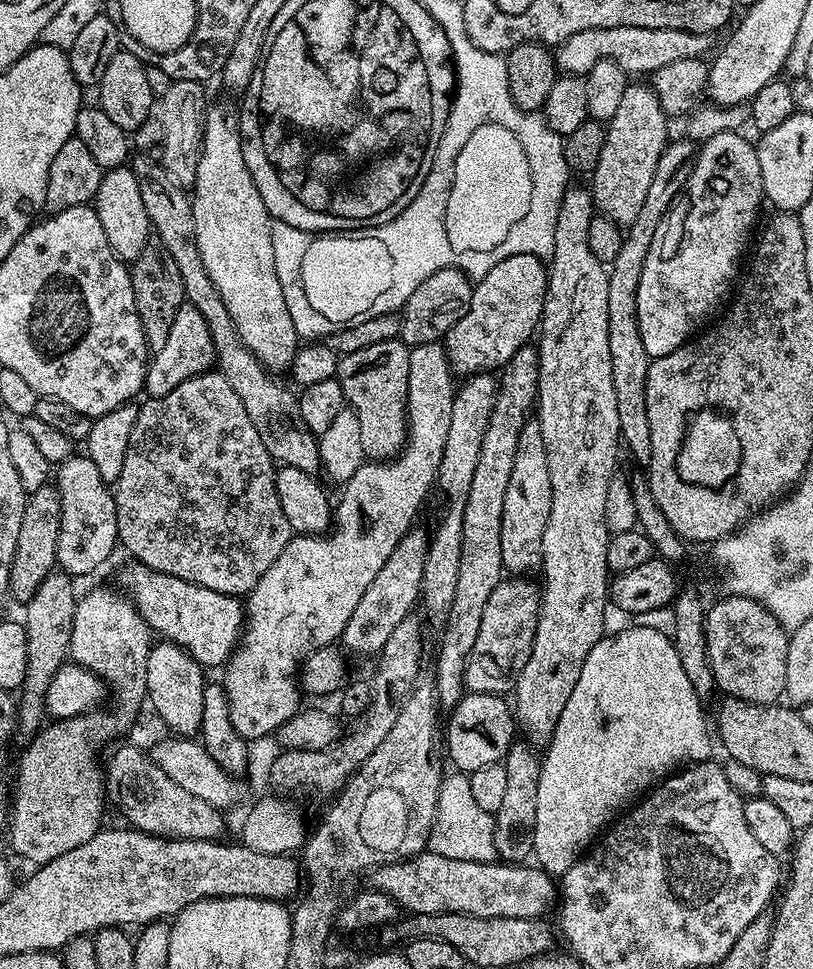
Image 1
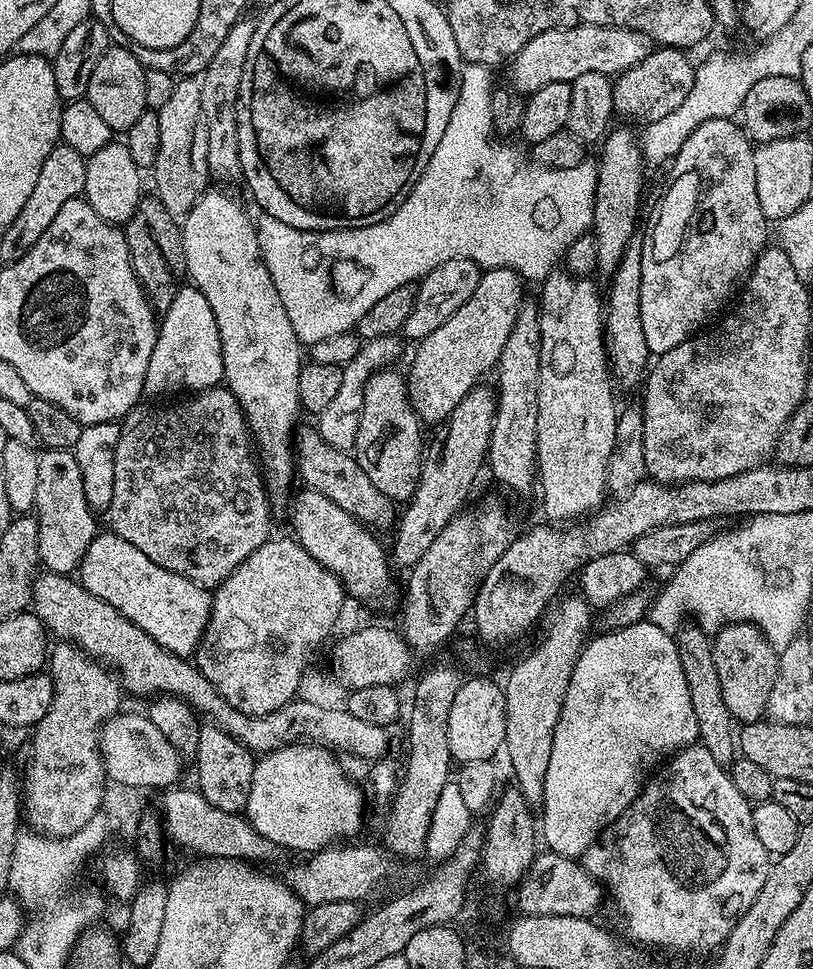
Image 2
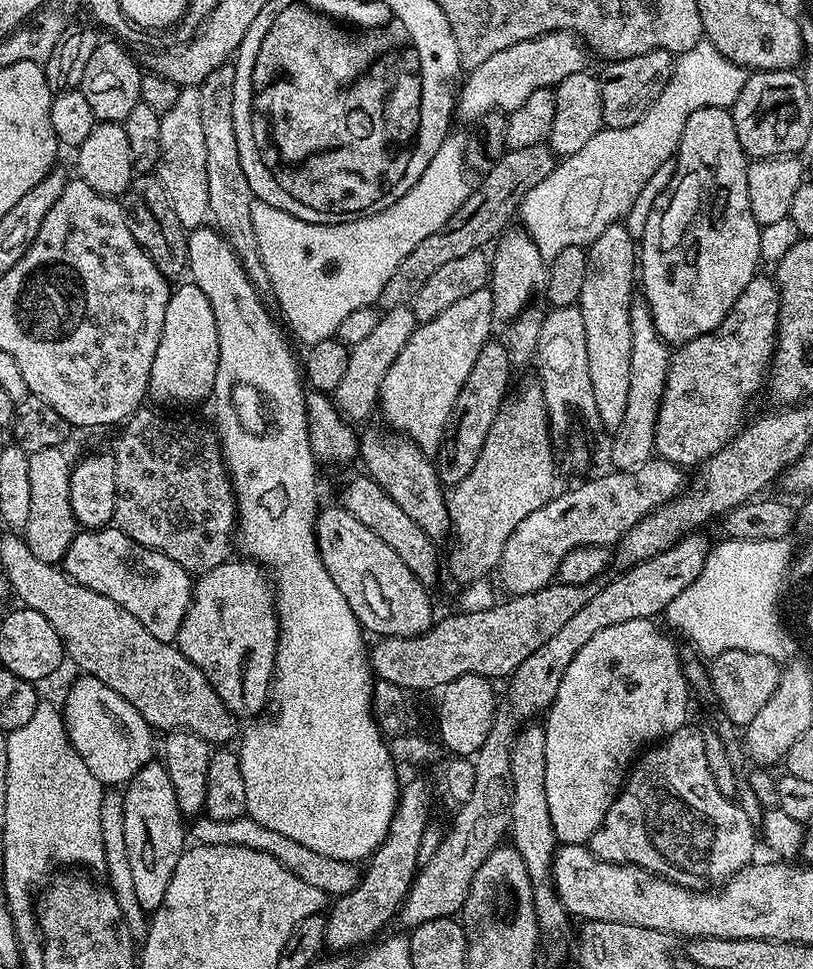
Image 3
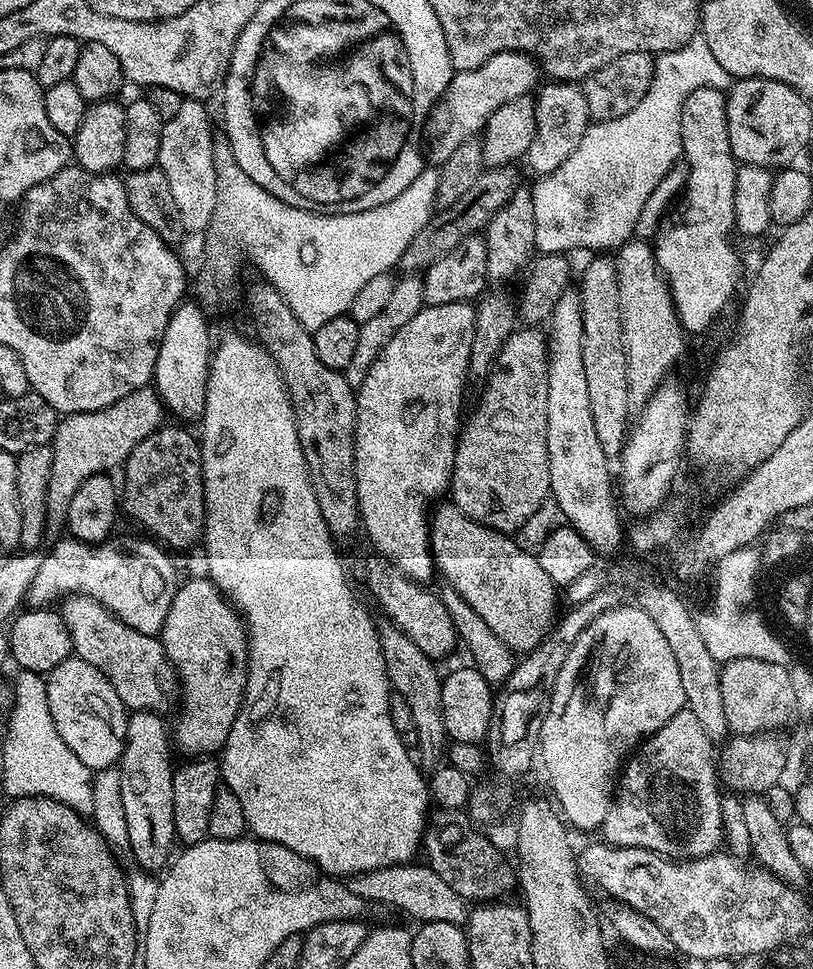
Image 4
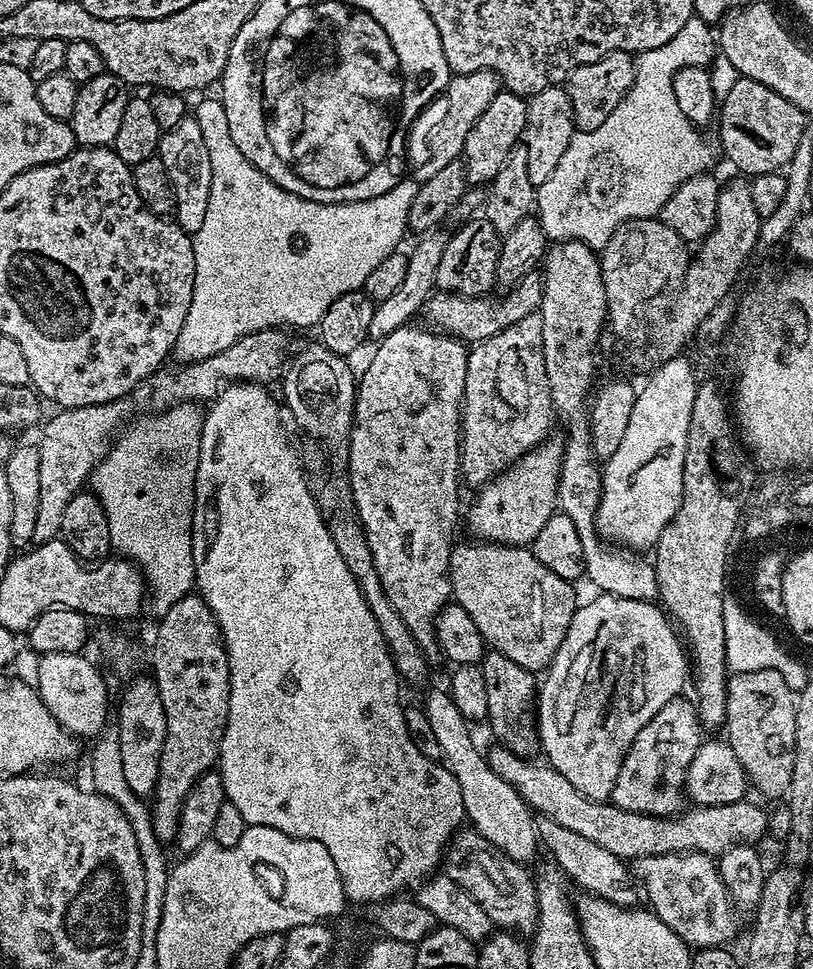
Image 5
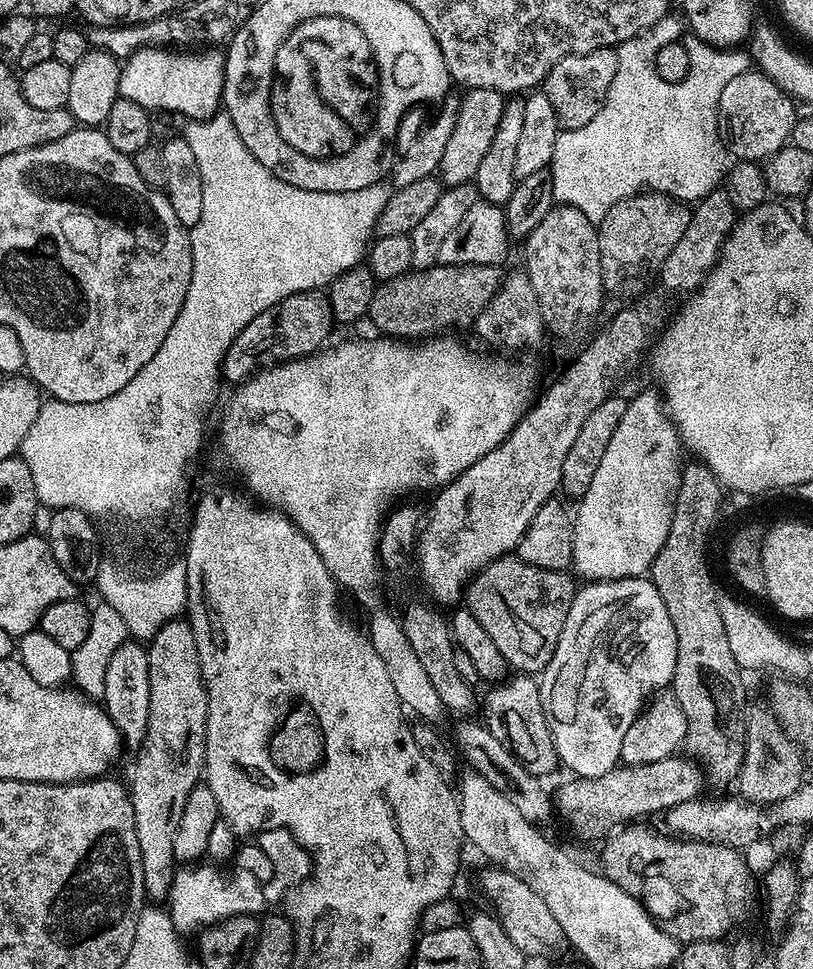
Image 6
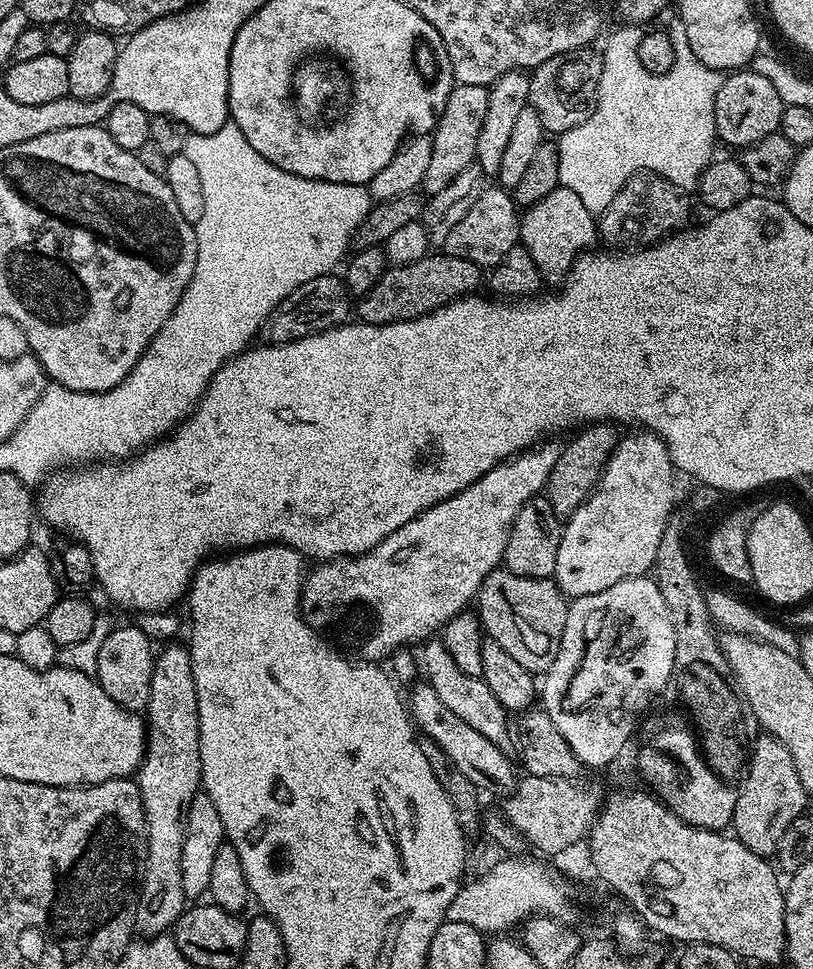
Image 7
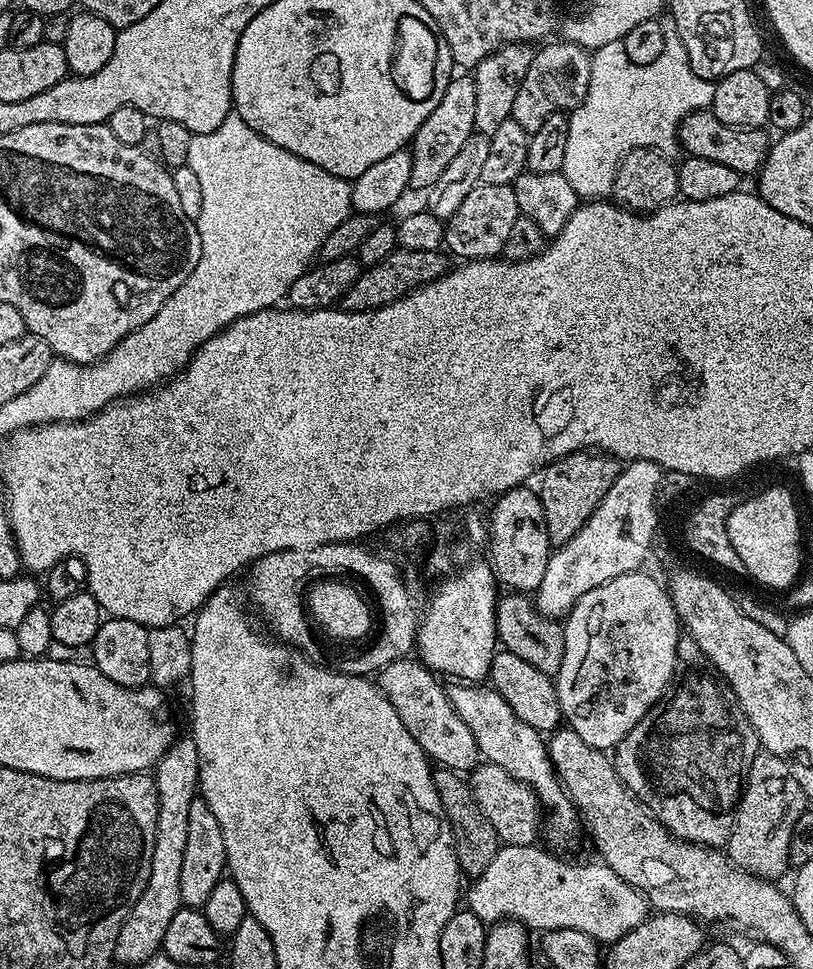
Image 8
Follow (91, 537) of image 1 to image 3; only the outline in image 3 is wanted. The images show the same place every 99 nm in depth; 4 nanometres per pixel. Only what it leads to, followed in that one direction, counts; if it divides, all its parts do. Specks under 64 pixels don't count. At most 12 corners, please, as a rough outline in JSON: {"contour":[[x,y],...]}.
{"contour":[[63,447],[28,453],[22,535],[59,565],[78,531]]}

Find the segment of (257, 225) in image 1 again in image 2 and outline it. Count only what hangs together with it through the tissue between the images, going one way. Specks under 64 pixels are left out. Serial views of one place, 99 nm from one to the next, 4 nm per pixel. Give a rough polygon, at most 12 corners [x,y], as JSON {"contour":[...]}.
{"contour":[[209,190],[183,217],[223,383],[267,491],[294,481],[302,345],[256,220]]}

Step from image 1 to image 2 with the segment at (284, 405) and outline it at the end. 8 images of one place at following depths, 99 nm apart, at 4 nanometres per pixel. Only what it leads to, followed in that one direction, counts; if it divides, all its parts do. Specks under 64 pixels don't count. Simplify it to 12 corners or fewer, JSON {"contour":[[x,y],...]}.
{"contour":[[319,427],[295,429],[294,472],[373,529],[397,505]]}

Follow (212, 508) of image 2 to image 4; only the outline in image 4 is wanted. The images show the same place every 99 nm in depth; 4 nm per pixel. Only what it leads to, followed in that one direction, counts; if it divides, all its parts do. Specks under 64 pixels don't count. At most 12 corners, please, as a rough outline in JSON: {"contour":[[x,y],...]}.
{"contour":[[161,426],[122,465],[124,508],[149,537],[204,535],[200,441]]}

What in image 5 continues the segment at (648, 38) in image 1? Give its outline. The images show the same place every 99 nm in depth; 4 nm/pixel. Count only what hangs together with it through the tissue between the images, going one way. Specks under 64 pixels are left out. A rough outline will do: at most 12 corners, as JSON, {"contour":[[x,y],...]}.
{"contour":[[494,72],[456,74],[428,136],[417,185],[463,157],[466,134],[494,102]]}

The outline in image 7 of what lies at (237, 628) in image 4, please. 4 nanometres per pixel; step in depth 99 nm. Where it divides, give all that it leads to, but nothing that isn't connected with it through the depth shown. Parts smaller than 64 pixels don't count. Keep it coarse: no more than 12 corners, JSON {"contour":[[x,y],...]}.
{"contour":[[155,653],[138,769],[148,835],[135,931],[184,913],[182,842],[201,791],[192,654]]}

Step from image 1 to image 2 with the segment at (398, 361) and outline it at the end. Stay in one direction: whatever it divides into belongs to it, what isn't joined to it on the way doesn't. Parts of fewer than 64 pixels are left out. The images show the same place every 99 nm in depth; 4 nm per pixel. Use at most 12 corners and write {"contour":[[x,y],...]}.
{"contour":[[405,373],[366,382],[354,455],[394,502],[416,493],[422,421]]}

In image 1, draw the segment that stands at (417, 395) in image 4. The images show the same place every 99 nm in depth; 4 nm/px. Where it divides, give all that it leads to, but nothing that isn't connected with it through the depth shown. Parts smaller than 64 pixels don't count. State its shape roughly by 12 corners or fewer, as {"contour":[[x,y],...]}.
{"contour":[[502,258],[446,337],[453,373],[503,368],[537,331],[548,268]]}

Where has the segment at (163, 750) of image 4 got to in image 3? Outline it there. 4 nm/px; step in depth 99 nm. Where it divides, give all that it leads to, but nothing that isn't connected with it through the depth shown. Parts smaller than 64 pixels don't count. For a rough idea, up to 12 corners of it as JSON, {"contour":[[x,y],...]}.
{"contour":[[163,763],[123,789],[126,854],[151,914],[186,847]]}

